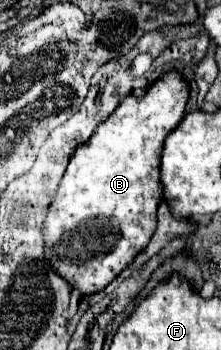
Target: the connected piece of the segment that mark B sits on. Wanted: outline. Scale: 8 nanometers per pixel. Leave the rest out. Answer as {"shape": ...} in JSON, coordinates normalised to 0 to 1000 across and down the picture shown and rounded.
{"shape":[[[769,203],[715,220],[643,277],[579,271],[534,311],[489,334],[398,409],[362,414],[317,449],[308,483],[271,517],[253,563],[226,586],[217,620],[199,631],[208,683],[208,740],[244,774],[290,791],[326,820],[353,820],[371,843],[416,843],[462,831],[552,769],[570,769],[606,734],[670,700],[706,660],[706,597],[733,574],[724,523],[724,449],[733,414],[760,380],[824,346],[833,306],[860,271],[851,231]]]}

